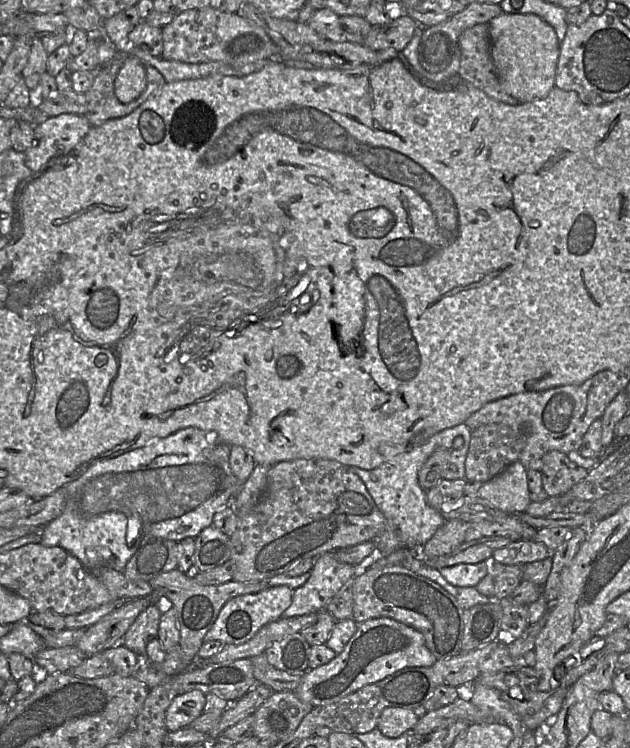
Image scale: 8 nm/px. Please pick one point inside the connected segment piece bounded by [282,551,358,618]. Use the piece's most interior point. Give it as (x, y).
(328, 575)

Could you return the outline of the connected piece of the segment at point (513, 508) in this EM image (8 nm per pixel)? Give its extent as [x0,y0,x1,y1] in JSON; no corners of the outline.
[478,460,531,514]

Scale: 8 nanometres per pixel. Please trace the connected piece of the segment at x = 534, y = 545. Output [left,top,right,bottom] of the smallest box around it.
[491,540,552,565]

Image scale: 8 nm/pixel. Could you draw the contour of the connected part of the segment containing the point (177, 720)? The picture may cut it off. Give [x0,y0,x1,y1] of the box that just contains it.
[166,690,206,732]

